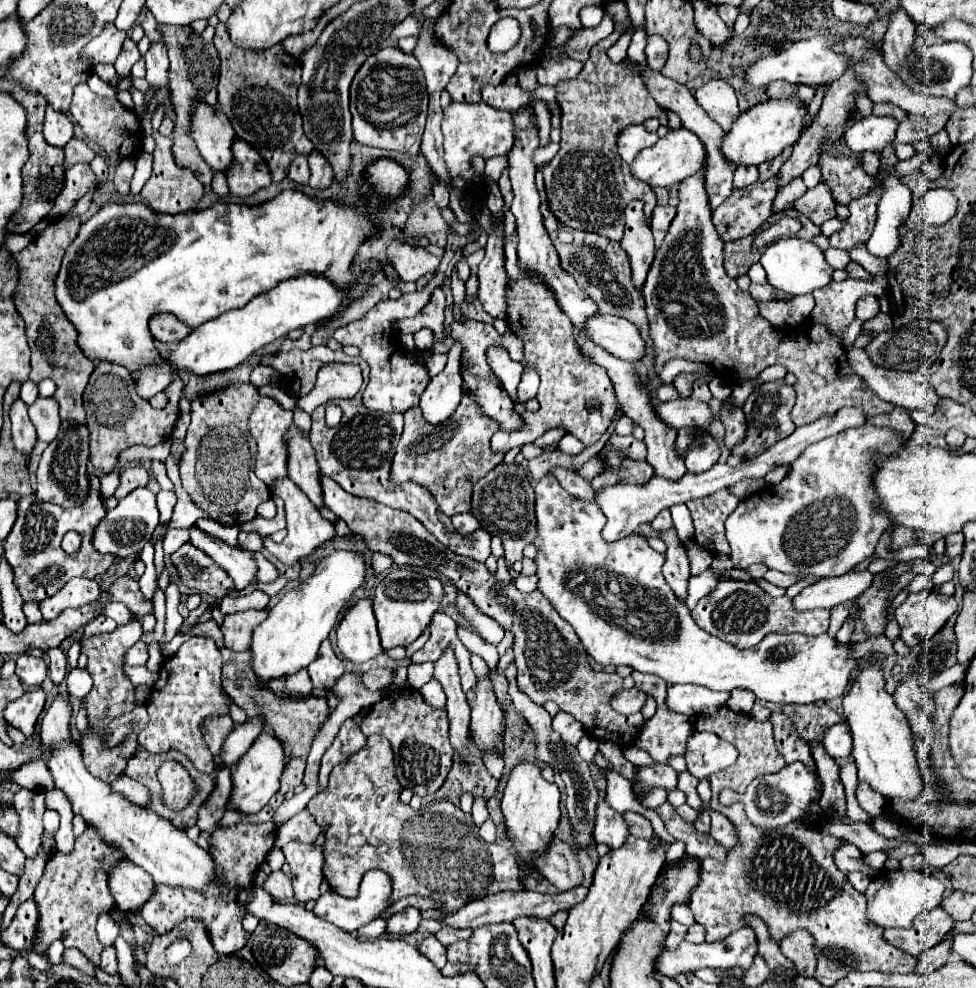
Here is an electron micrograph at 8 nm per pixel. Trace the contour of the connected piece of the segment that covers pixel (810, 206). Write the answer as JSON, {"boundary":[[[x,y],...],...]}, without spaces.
{"boundary":[[[820,181],[816,187],[808,189],[800,199],[796,199],[794,207],[816,225],[822,225],[836,215],[836,203],[826,181]]]}

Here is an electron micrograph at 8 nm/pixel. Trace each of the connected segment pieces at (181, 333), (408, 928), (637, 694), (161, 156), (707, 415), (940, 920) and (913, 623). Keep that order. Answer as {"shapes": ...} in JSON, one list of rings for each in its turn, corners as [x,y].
{"shapes":[[[[158,313],[150,317],[150,331],[154,339],[170,343],[170,341],[182,341],[190,333],[190,327],[178,321],[178,317],[172,313]]],[[[406,907],[400,913],[394,913],[392,917],[386,919],[386,931],[392,935],[406,935],[414,933],[420,923],[420,911],[416,907]]],[[[632,687],[632,689],[620,689],[618,693],[614,693],[610,699],[610,705],[614,711],[622,715],[632,715],[642,709],[644,701],[646,701],[646,693]]],[[[158,131],[154,133],[154,139],[156,139],[156,149],[154,149],[152,177],[148,179],[140,192],[144,203],[148,207],[152,207],[154,211],[158,211],[158,213],[170,213],[170,215],[196,209],[198,203],[200,203],[200,199],[202,199],[202,195],[204,195],[204,185],[196,179],[196,175],[190,169],[180,167],[174,161],[174,155],[172,155],[172,139],[162,137]]],[[[674,399],[674,401],[658,401],[654,403],[654,411],[660,421],[668,427],[708,427],[712,421],[712,411],[708,403],[700,403],[694,399]]],[[[936,907],[930,913],[916,917],[914,925],[908,929],[886,929],[884,939],[904,953],[920,957],[926,949],[940,943],[940,939],[944,939],[952,927],[954,919],[942,907]]],[[[936,589],[910,593],[906,601],[896,609],[900,637],[908,647],[914,647],[920,641],[930,639],[934,633],[938,633],[954,611],[954,597],[942,595]]]]}

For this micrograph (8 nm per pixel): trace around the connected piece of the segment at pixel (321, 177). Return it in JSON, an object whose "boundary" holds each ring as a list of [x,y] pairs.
{"boundary":[[[314,149],[314,151],[308,155],[308,163],[310,163],[310,171],[312,171],[310,185],[316,187],[316,189],[324,189],[324,187],[328,187],[330,181],[332,181],[334,171],[332,171],[332,165],[328,163],[326,155],[322,155],[320,151]]]}

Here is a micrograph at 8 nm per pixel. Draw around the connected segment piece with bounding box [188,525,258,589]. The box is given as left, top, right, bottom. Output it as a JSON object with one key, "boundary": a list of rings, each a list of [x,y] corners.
{"boundary":[[[192,525],[188,531],[190,531],[190,543],[208,553],[220,567],[224,567],[226,573],[232,577],[236,589],[244,589],[246,585],[252,583],[258,567],[248,551],[234,549],[226,545],[222,539],[200,531],[196,525]]]}

